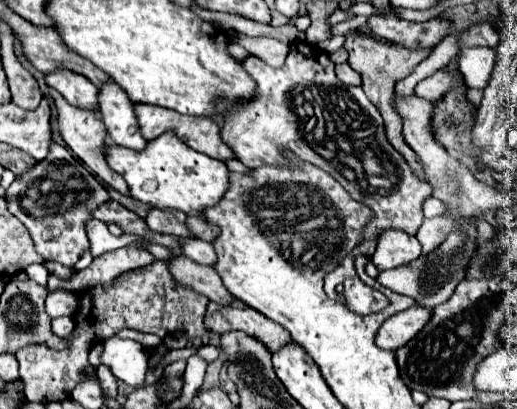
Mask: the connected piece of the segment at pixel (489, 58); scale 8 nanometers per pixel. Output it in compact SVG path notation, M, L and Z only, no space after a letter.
M467 47L459 53L459 71L463 71L465 85L471 89L485 89L497 61L497 51L489 47Z

